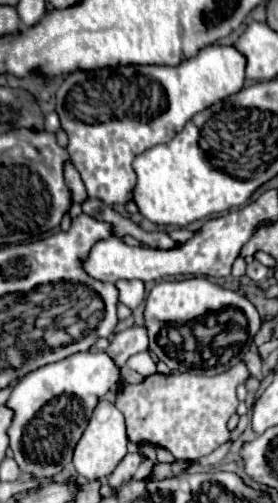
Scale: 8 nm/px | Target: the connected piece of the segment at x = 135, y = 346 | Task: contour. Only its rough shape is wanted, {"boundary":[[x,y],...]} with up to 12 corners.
{"boundary":[[133,326],[110,339],[106,353],[122,369],[148,350],[146,328]]}

